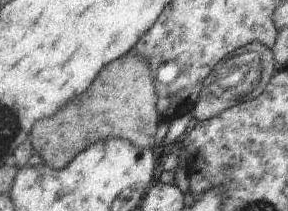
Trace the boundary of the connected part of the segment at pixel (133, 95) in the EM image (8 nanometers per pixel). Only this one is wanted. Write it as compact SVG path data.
M129 52L108 63L88 91L60 107L52 117L32 125L29 139L43 163L56 170L64 169L80 150L106 137L126 139L140 148L153 148L156 129L162 120L157 110L157 91L148 61Z

